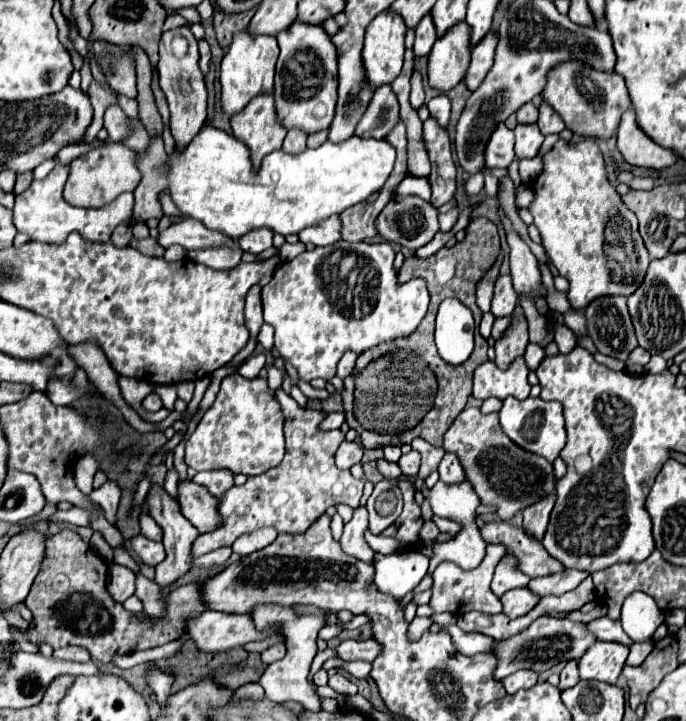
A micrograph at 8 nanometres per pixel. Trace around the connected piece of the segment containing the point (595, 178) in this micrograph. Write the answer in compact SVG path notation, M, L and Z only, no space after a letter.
M560 138L550 152L542 154L542 172L528 210L550 262L570 282L572 308L582 310L598 296L630 296L644 280L650 254L638 234L638 220L608 180L604 156L594 140L570 144Z

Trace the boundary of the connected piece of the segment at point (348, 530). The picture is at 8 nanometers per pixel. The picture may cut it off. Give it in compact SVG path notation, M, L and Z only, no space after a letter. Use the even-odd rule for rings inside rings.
M358 506L354 508L354 516L350 522L346 522L344 526L344 534L340 538L342 550L346 554L352 554L364 562L372 563L374 552L368 546L368 542L364 540L364 530L368 526L368 510L366 506Z

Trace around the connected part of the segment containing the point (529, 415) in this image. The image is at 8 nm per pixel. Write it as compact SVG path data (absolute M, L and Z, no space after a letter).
M528 396L526 400L506 398L504 406L500 410L500 424L510 440L514 440L524 450L544 456L550 462L554 462L558 458L558 454L566 442L564 414L562 414L560 402L544 402L542 398L532 398L532 396Z

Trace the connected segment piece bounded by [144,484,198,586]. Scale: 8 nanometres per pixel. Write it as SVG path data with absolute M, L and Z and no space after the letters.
M152 484L150 490L148 490L148 496L144 500L144 504L148 506L150 510L150 516L160 524L160 528L164 530L164 546L166 546L166 560L162 564L156 566L156 582L160 586L166 586L166 584L172 584L178 576L186 574L190 570L190 564L192 564L192 554L190 554L190 546L194 542L194 538L198 536L198 530L196 526L192 526L192 522L186 522L184 514L180 514L180 504L164 490L164 486L160 484Z

